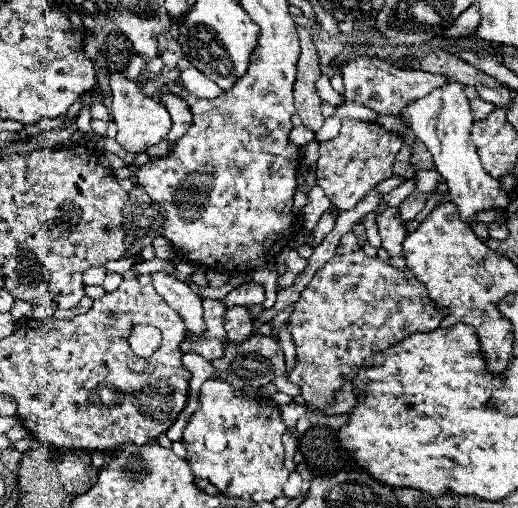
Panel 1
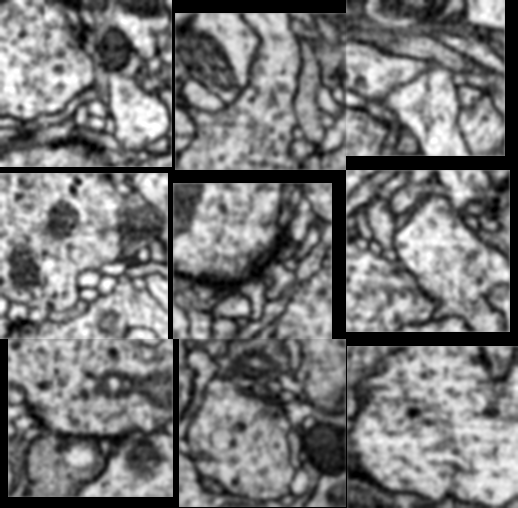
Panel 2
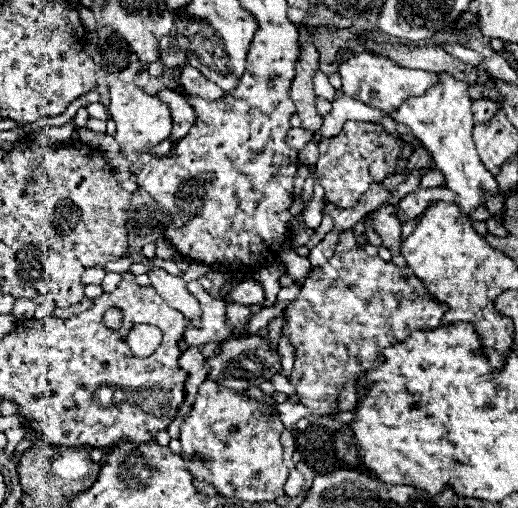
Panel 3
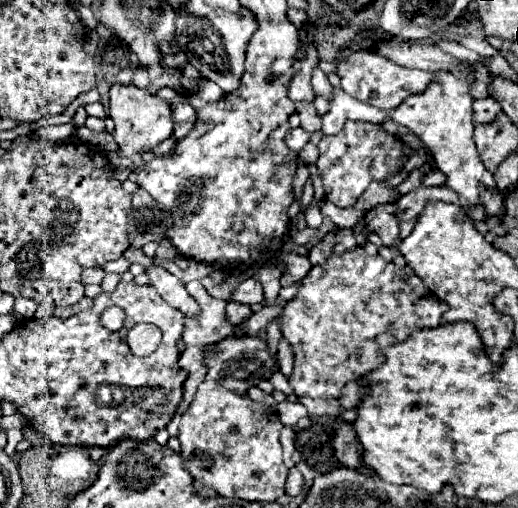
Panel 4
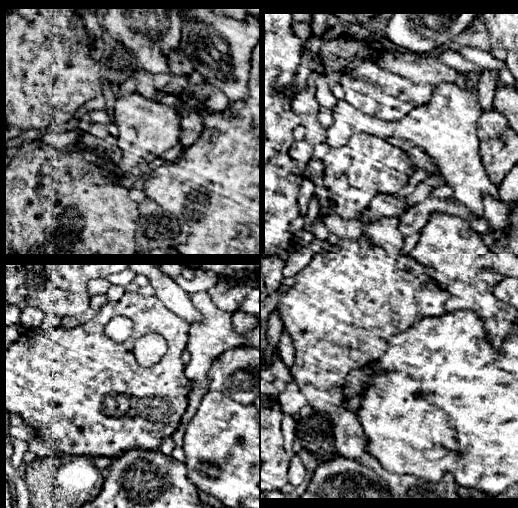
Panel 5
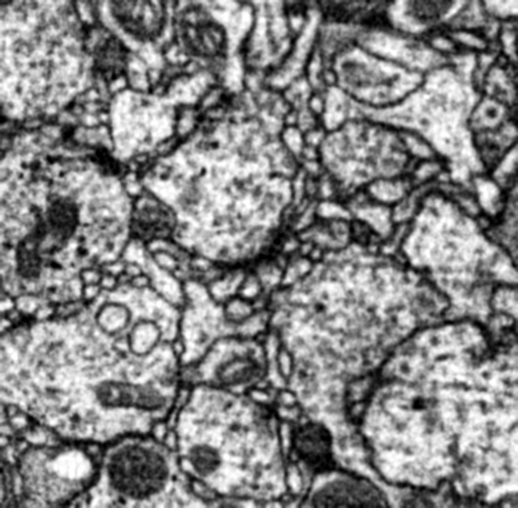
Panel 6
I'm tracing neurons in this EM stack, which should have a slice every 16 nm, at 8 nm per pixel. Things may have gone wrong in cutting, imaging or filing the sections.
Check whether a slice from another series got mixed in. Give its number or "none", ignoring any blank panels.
none

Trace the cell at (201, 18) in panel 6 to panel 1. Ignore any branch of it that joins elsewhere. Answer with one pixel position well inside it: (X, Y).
(217, 36)

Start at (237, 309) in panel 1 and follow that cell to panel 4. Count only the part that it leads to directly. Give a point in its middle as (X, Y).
(237, 313)

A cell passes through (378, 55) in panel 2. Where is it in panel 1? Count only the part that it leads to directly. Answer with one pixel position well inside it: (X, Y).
(367, 79)

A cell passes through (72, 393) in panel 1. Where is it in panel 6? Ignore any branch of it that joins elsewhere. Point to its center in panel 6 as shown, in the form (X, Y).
(56, 370)

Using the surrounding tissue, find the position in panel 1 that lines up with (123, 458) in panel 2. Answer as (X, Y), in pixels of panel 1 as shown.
(115, 470)

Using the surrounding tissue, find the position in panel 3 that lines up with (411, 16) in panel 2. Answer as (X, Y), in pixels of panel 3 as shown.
(425, 30)

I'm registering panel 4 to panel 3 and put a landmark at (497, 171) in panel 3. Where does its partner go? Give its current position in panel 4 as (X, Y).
(497, 171)

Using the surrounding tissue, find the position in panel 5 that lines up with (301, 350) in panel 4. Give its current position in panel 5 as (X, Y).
(303, 340)

